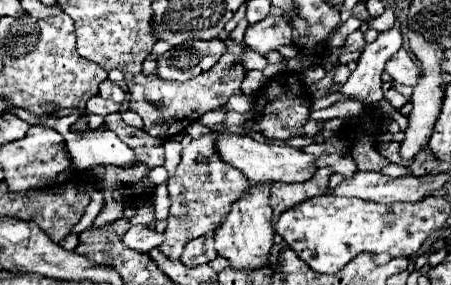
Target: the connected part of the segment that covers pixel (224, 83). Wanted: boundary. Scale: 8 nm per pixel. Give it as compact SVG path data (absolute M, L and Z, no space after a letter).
M224 38L226 52L220 56L220 60L200 76L188 80L188 82L166 82L158 78L156 74L144 76L144 74L128 74L126 86L130 92L130 110L140 114L144 120L144 130L150 136L158 138L170 138L174 134L180 134L188 128L188 124L196 122L202 114L210 110L218 110L226 106L226 102L242 94L240 84L246 78L246 68L242 66L242 54L248 50L246 44L238 44L232 38Z

